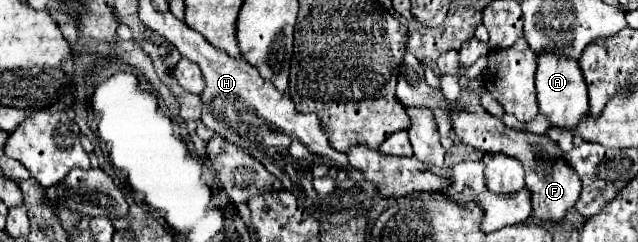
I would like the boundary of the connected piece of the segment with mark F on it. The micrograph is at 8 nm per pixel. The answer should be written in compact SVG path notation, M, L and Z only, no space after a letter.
M462 92L462 104L466 104L464 110L460 110L460 112L450 110L452 126L454 126L456 134L460 136L460 140L466 146L486 150L486 152L502 152L502 154L508 154L508 156L516 158L518 162L522 162L522 166L526 170L526 188L532 194L532 216L540 218L540 220L560 222L566 216L566 212L578 202L582 182L576 176L576 172L562 158L558 158L558 152L560 152L558 146L548 136L524 134L518 130L508 132L506 126L502 124L502 120L490 116L482 106L476 106L470 112L470 94L468 92Z

